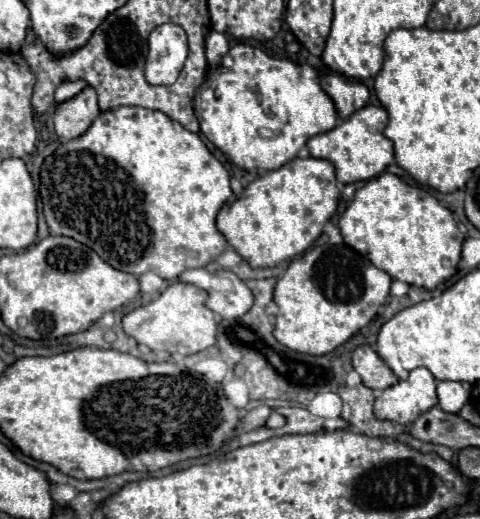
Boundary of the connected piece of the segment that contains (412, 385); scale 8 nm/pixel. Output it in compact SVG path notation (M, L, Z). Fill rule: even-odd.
M426 368L410 372L408 380L388 386L374 402L374 416L402 426L410 426L420 414L438 404L436 378Z

